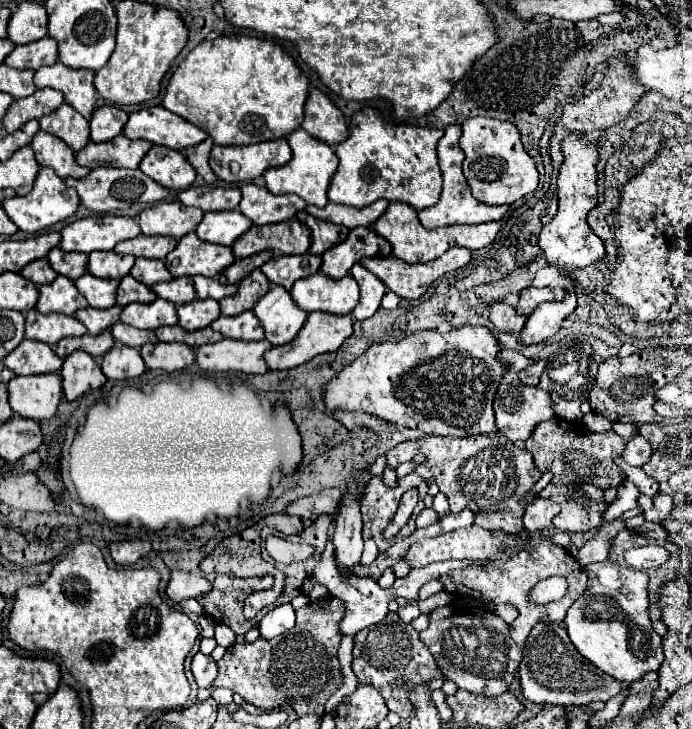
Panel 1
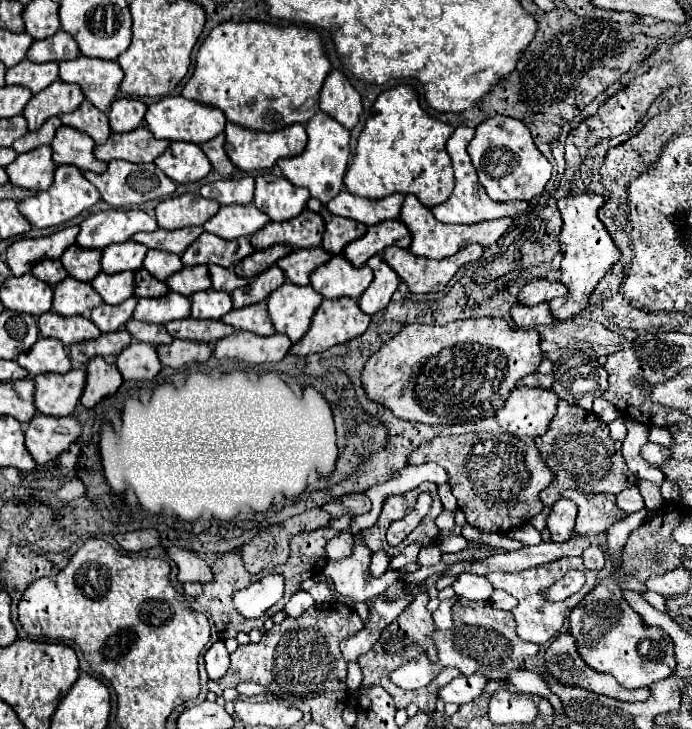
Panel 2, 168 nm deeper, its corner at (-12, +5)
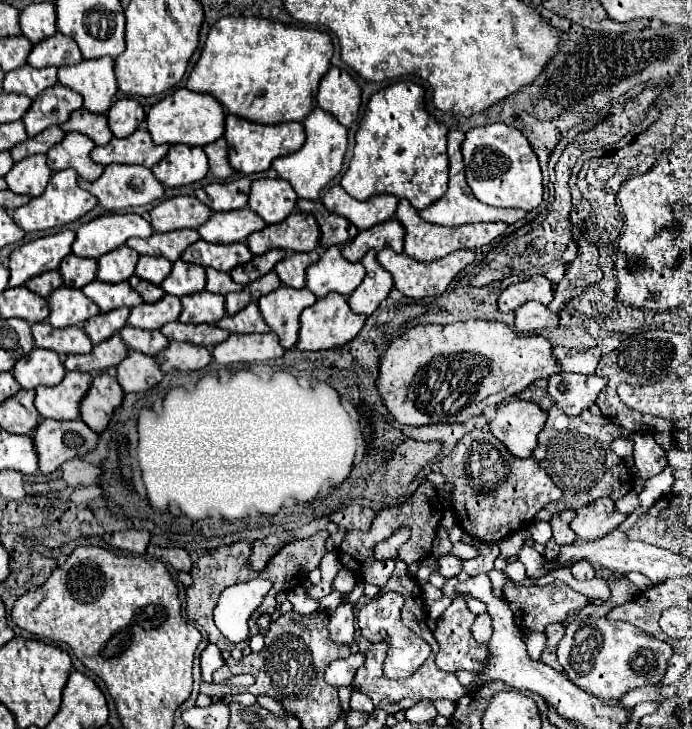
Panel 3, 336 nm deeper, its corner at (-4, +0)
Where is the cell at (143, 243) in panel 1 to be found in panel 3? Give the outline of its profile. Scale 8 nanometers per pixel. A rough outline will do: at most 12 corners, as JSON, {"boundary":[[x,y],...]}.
{"boundary":[[196,230],[154,232],[130,238],[138,254],[176,262],[200,240]]}

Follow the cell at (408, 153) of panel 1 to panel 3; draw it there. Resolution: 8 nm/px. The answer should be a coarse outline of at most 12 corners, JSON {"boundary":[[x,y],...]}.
{"boundary":[[424,88],[376,92],[340,186],[428,208],[448,186],[448,128]]}

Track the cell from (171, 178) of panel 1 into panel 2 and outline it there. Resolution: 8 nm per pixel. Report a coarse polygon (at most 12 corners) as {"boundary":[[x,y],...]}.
{"boundary":[[170,143],[154,161],[172,181],[210,173],[196,143]]}

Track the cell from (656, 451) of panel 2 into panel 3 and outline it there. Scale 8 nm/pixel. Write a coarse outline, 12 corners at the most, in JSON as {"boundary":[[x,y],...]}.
{"boundary":[[632,432],[640,480],[666,468],[666,452],[646,432]]}

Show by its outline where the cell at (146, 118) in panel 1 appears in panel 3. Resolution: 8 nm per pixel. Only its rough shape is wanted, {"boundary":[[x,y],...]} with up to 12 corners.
{"boundary":[[178,88],[150,108],[156,144],[206,146],[224,134],[212,94]]}

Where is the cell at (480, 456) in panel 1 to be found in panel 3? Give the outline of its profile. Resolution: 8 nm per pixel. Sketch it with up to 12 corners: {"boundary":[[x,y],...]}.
{"boundary":[[486,428],[432,464],[460,528],[488,544],[562,490]]}

